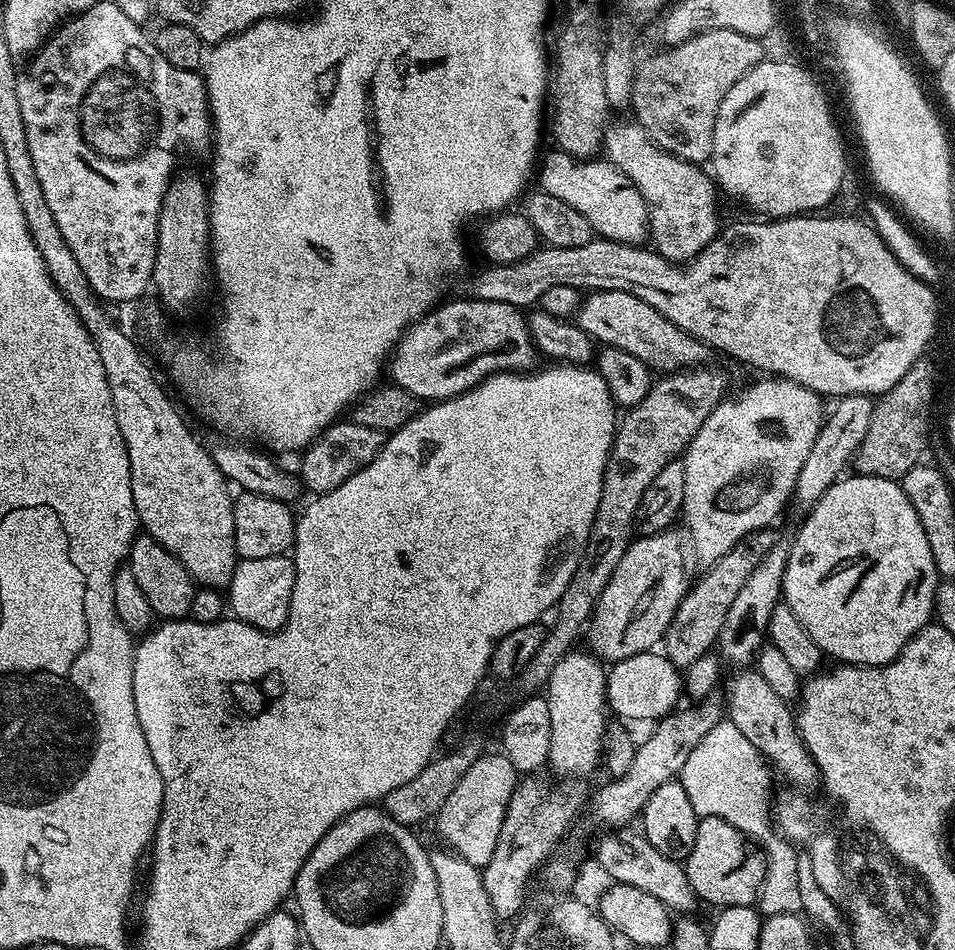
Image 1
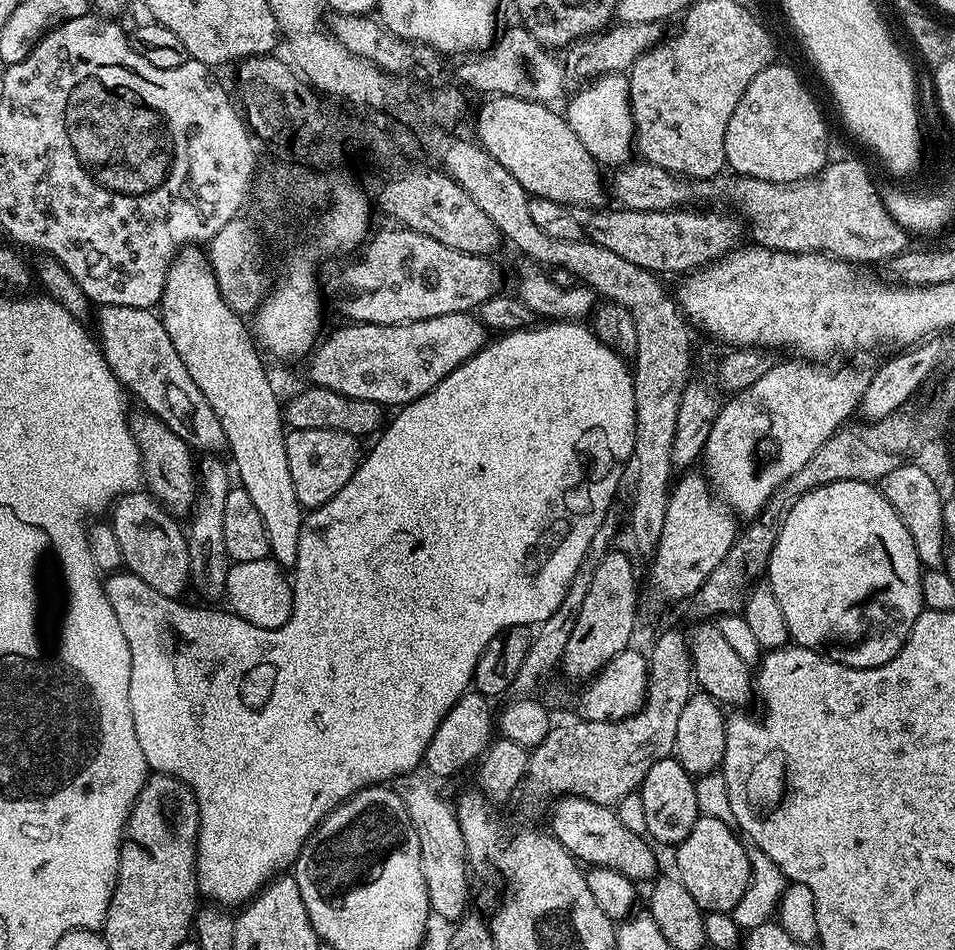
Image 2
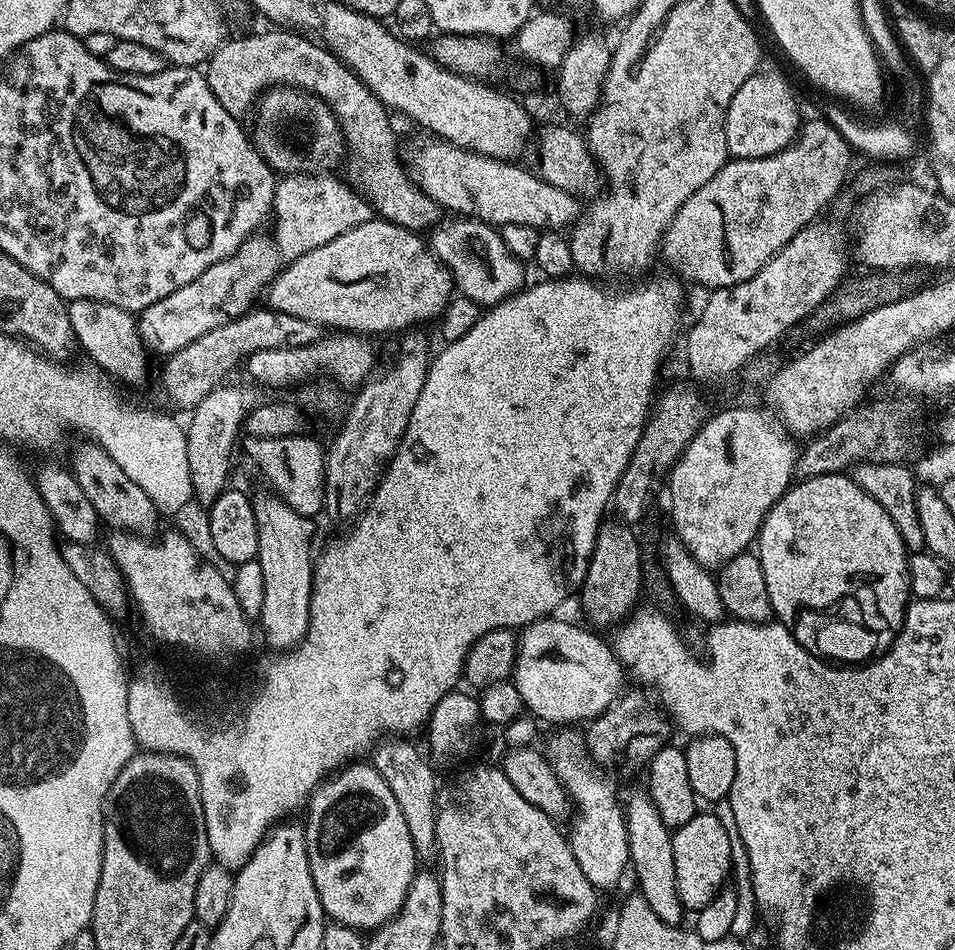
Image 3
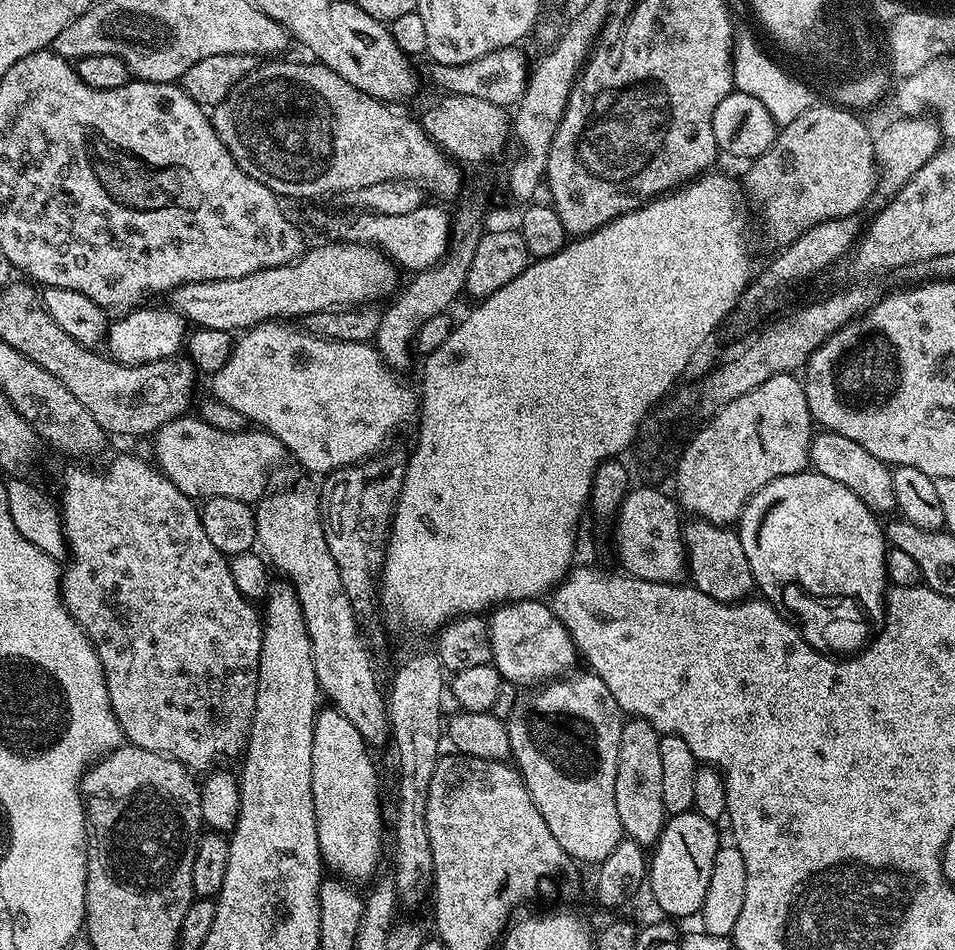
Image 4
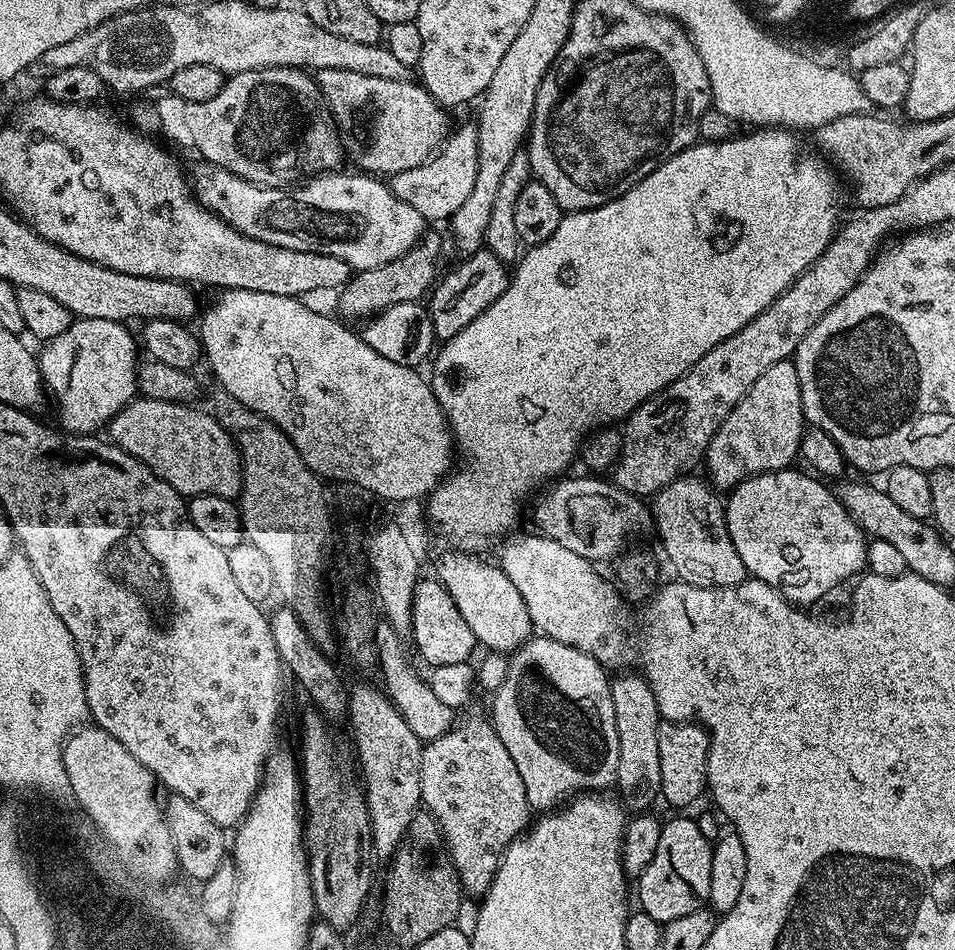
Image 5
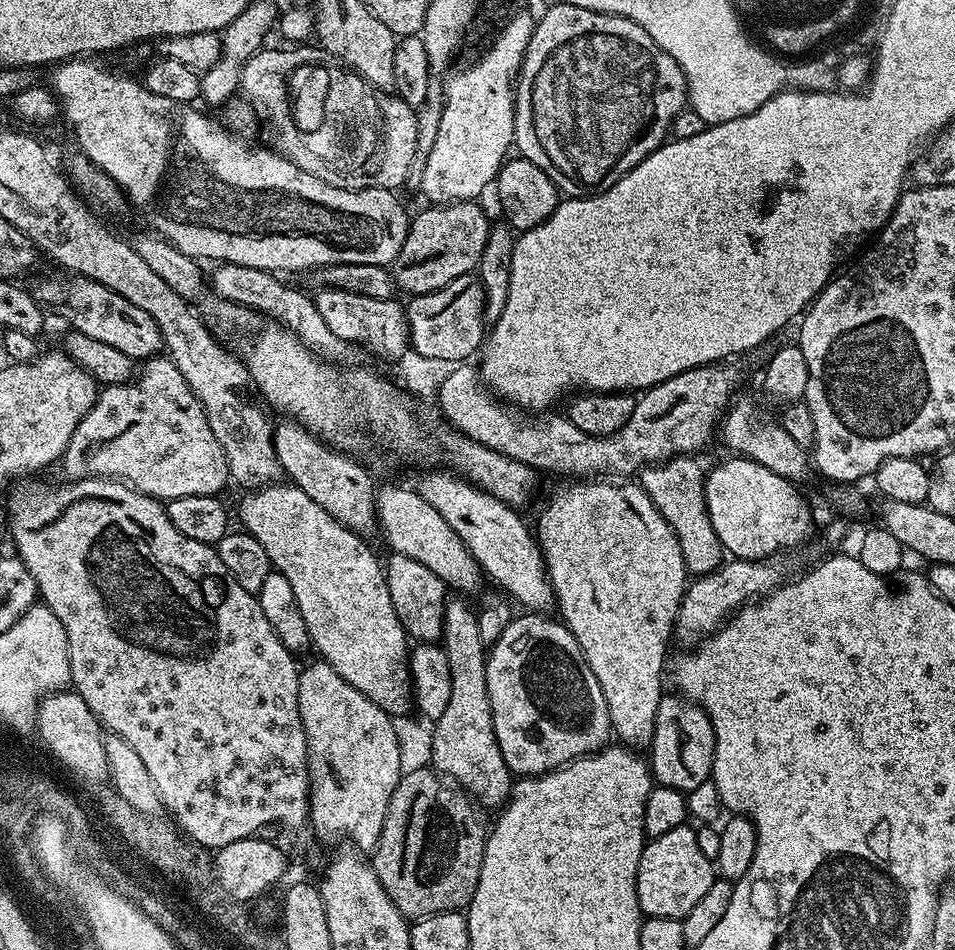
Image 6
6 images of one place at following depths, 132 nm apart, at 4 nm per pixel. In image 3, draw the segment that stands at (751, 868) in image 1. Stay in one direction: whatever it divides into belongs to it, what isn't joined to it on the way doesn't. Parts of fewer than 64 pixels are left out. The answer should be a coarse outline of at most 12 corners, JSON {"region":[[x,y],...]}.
{"region":[[715,811],[672,832],[685,909],[729,883],[730,834]]}

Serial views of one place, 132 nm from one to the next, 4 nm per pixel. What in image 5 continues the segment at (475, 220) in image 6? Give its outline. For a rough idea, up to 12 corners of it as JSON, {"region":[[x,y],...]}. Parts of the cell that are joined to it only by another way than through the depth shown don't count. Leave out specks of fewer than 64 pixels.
{"region":[[428,230],[402,258],[359,269],[335,311],[364,322],[427,297],[443,240]]}

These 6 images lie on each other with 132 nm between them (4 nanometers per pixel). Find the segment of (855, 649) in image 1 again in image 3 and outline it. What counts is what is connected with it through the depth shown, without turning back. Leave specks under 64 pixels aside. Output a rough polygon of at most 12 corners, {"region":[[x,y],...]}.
{"region":[[851,475],[793,483],[758,537],[772,615],[876,580],[904,622],[910,553]]}

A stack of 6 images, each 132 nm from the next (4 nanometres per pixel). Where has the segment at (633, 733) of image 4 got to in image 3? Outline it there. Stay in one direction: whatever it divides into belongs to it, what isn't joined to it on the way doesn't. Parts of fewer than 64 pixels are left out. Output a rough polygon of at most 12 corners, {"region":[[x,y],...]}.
{"region":[[647,791],[623,805],[630,872],[646,906],[676,926],[686,915],[672,832]]}

